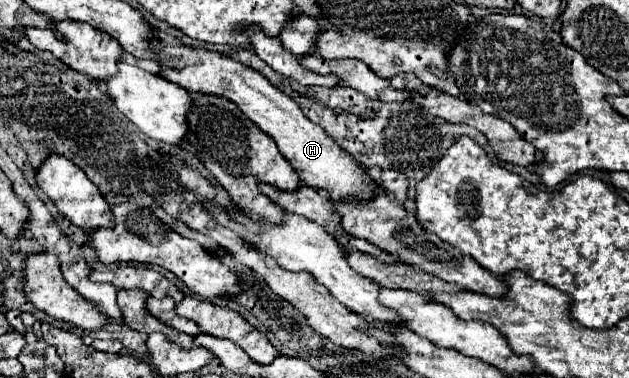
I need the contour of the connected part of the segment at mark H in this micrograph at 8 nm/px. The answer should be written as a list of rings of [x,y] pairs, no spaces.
[[[149,39],[151,51],[155,51],[157,61],[163,65],[161,77],[165,77],[171,83],[181,85],[187,91],[203,91],[227,97],[229,101],[237,103],[239,109],[273,141],[277,143],[279,151],[289,159],[293,169],[297,171],[299,179],[305,185],[315,185],[319,189],[327,189],[331,193],[331,199],[343,199],[343,195],[355,195],[355,197],[369,197],[373,193],[375,181],[363,171],[363,167],[341,147],[335,145],[335,141],[315,123],[311,123],[301,107],[291,101],[287,95],[283,95],[277,87],[273,87],[259,71],[249,69],[247,65],[207,49],[197,49],[189,45],[173,45],[163,39]]]

